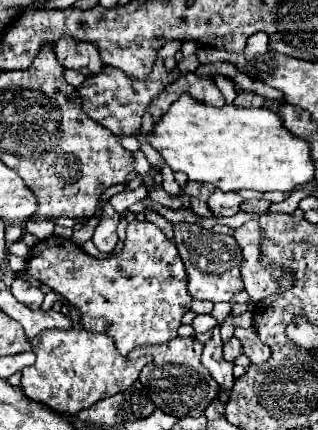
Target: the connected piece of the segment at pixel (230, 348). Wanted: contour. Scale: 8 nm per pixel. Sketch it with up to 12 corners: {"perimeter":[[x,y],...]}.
{"perimeter":[[236,336],[224,342],[222,354],[228,362],[242,354],[242,344]]}

